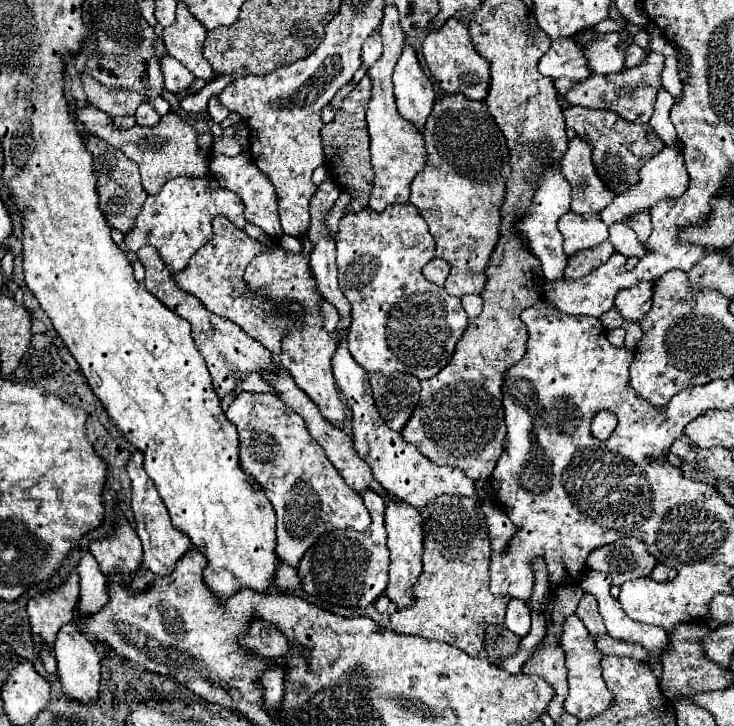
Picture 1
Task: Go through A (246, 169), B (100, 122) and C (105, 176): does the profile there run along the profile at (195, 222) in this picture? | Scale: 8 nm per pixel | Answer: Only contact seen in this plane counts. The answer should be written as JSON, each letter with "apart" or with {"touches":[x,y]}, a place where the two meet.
{"A":{"touches":[234,193]},"B":{"touches":[177,177]},"C":{"touches":[138,215]}}

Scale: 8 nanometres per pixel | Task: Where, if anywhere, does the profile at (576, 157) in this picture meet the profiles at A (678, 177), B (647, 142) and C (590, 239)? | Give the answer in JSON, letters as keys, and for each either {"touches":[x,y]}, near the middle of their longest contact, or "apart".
{"A":{"touches":[608,204]},"B":{"touches":[594,164]},"C":{"touches":[583,213]}}

